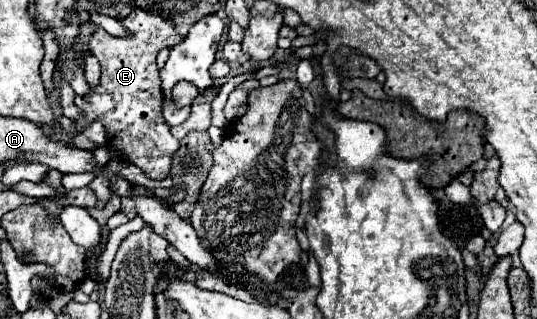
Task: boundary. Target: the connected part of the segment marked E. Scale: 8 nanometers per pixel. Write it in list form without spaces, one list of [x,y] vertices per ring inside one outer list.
[[[98,29],[94,31],[94,35],[90,37],[90,53],[100,61],[100,93],[94,93],[94,87],[90,89],[88,95],[76,95],[74,103],[80,109],[76,123],[76,129],[58,129],[66,135],[76,135],[82,129],[90,127],[94,121],[100,121],[106,129],[106,137],[108,137],[108,147],[118,151],[120,157],[136,167],[140,167],[144,171],[146,177],[150,179],[166,179],[170,175],[170,161],[172,155],[178,151],[178,139],[172,137],[170,127],[166,125],[164,117],[162,117],[162,81],[158,81],[158,67],[156,67],[156,57],[158,57],[158,41],[154,37],[114,37],[108,35],[106,31]]]

